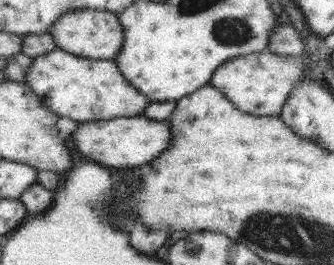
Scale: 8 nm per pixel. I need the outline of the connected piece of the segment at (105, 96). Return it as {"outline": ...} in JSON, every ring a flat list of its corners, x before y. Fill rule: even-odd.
{"outline":[[62,50,49,51,33,58,33,65,27,70,23,82,59,118,72,119,77,123,141,115,144,107,151,102,122,76,115,61,93,60]]}

